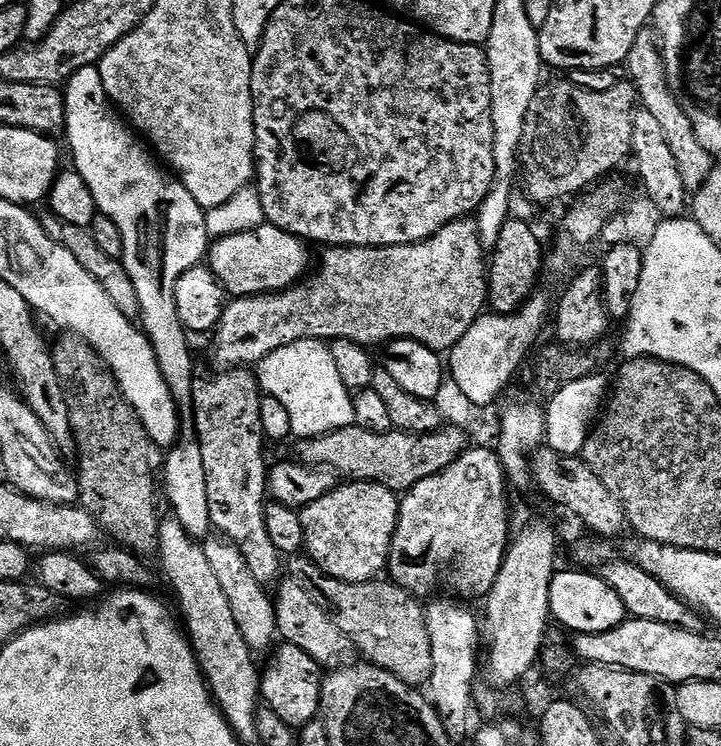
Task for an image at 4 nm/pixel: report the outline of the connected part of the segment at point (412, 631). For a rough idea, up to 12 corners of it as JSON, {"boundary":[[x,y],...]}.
{"boundary":[[286,572],[365,661],[403,684],[434,666],[425,605],[384,578]]}

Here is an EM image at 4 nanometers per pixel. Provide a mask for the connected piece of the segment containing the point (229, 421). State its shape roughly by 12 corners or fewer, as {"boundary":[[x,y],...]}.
{"boundary":[[193,382],[212,528],[272,586],[262,385]]}

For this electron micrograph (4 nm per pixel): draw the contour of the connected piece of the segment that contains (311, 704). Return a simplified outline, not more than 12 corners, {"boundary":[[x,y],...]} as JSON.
{"boundary":[[281,643],[260,695],[299,730],[321,715],[325,677],[306,650]]}

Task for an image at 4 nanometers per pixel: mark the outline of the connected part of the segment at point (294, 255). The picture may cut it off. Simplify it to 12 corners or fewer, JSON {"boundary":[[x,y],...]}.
{"boundary":[[267,222],[206,255],[225,293],[284,292],[309,275],[309,245]]}

